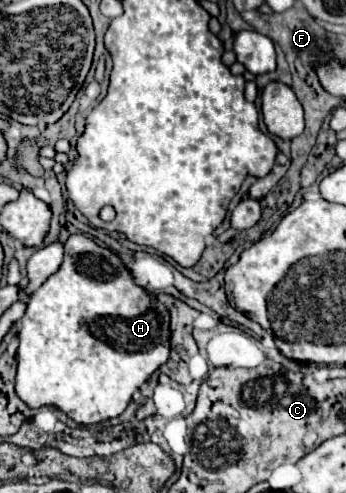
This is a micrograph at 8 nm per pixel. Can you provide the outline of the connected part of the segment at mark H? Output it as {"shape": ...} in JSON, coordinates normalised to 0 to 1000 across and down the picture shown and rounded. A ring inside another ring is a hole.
{"shape":[[[211,475],[199,479],[199,487],[188,491],[188,527],[176,535],[176,548],[165,556],[153,556],[78,613],[78,629],[66,637],[66,645],[55,649],[55,706],[49,706],[49,803],[90,828],[118,828],[118,824],[165,824],[171,832],[182,832],[199,848],[211,848],[223,860],[240,864],[263,864],[263,860],[286,860],[298,852],[332,848],[344,844],[367,819],[379,815],[384,795],[454,751],[465,746],[483,726],[488,726],[488,690],[494,690],[494,669],[488,669],[488,629],[477,617],[465,617],[448,600],[425,596],[402,576],[390,576],[379,552],[367,548],[367,540],[350,531],[344,515],[332,515],[321,503],[309,499],[286,499],[275,495],[263,483],[234,479],[234,475]]]}

